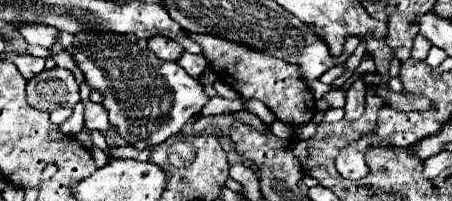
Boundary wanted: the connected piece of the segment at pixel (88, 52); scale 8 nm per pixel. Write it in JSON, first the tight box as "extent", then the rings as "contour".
{"extent":[75,32,209,148],"contour":[[[81,32],[75,34],[75,40],[77,40],[75,58],[79,62],[79,68],[83,70],[91,88],[101,90],[105,94],[103,106],[109,112],[109,122],[119,128],[119,134],[123,134],[123,138],[131,146],[145,148],[165,142],[169,136],[179,134],[181,128],[193,116],[197,116],[199,110],[209,102],[209,96],[195,78],[191,78],[177,62],[159,60],[147,48],[147,42],[137,36],[119,36],[115,32]]]}

